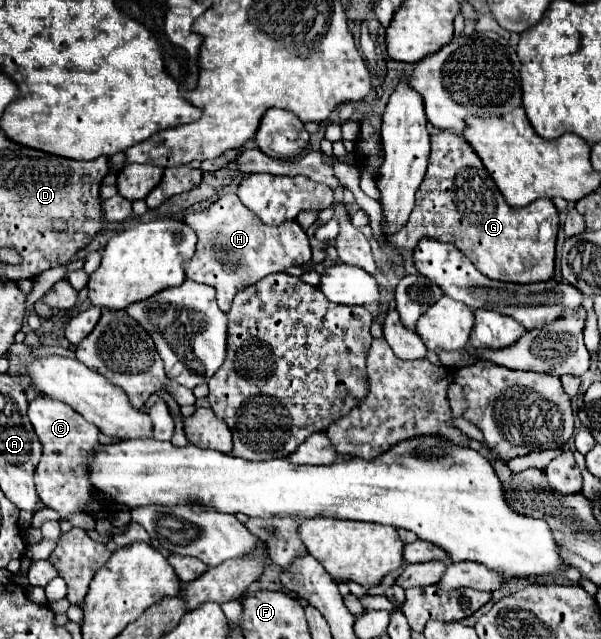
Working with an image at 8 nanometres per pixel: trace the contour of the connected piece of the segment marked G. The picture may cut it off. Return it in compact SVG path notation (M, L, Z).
M440 130L430 136L432 152L426 176L416 192L414 210L406 226L386 240L398 254L414 252L422 238L454 244L482 274L506 282L542 282L554 274L554 246L558 212L550 198L540 198L524 208L506 204L480 156L462 134Z

